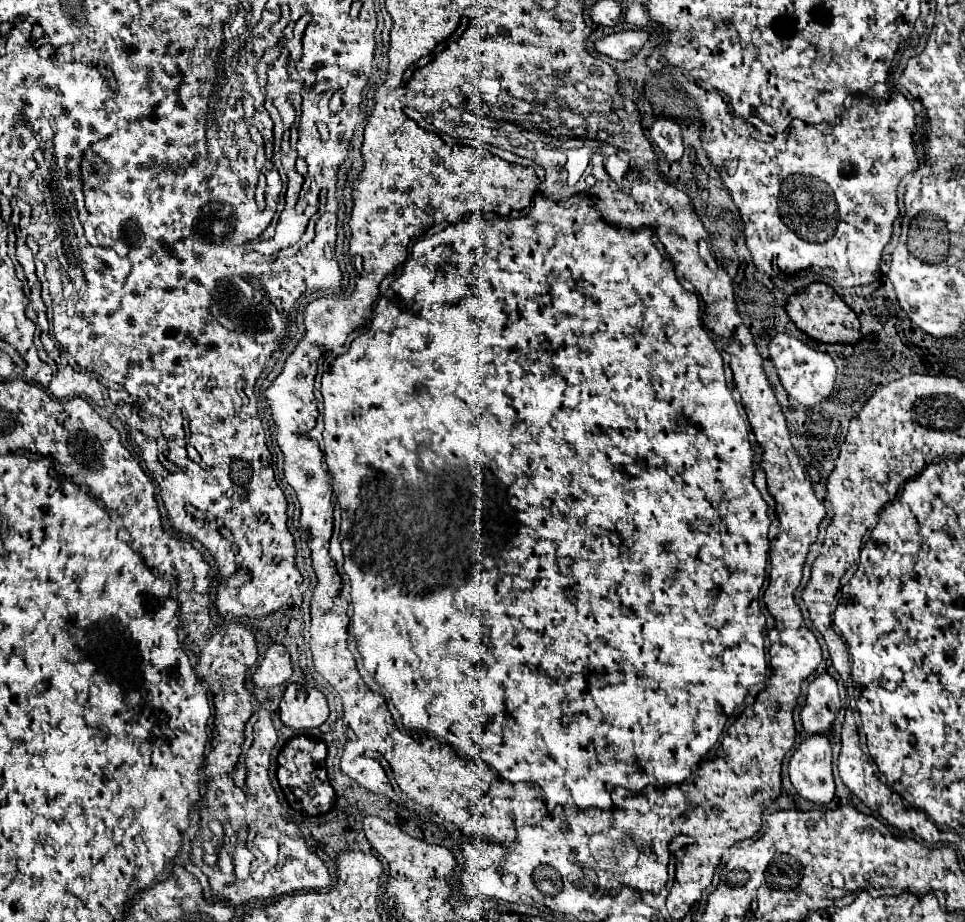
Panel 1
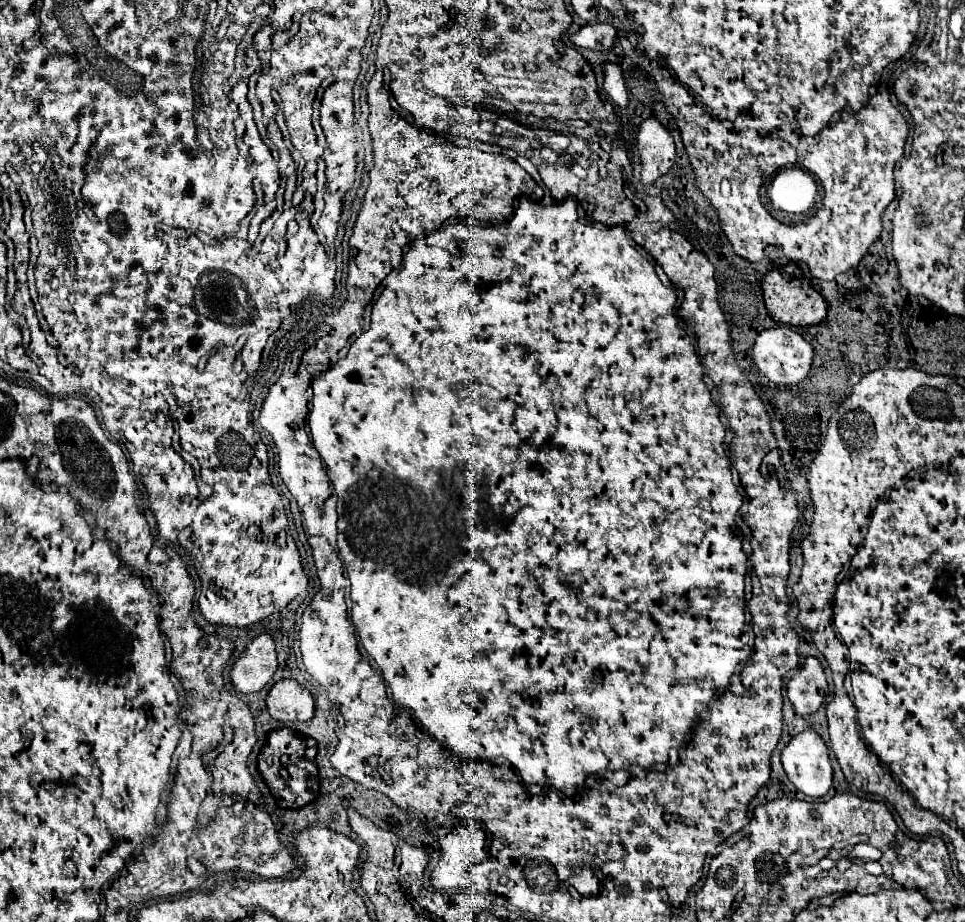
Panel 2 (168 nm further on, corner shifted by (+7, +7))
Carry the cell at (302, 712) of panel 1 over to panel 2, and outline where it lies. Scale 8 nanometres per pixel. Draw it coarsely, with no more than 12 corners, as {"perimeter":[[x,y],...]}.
{"perimeter":[[281,679],[267,695],[277,721],[309,721],[313,695],[295,679]]}

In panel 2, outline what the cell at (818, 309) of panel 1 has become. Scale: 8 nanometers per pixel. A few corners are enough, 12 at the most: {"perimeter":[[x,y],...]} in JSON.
{"perimeter":[[797,265],[763,277],[769,315],[779,323],[819,325],[825,297]]}

